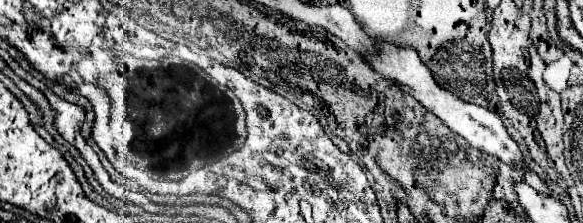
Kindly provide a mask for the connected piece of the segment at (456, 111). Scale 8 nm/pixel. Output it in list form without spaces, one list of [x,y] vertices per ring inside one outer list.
[[[379,41],[379,47],[381,47],[381,55],[367,59],[367,63],[369,63],[377,73],[381,73],[385,79],[397,83],[403,91],[407,91],[409,95],[413,95],[425,109],[433,111],[453,133],[457,133],[457,135],[461,135],[465,141],[469,141],[471,147],[475,147],[475,149],[479,149],[479,151],[485,151],[485,153],[489,153],[489,155],[499,157],[499,159],[501,159],[503,163],[507,163],[509,167],[521,167],[521,169],[525,171],[523,179],[525,179],[533,189],[537,189],[537,191],[541,191],[541,193],[545,193],[545,195],[551,195],[551,191],[547,189],[547,185],[545,185],[531,169],[525,167],[517,143],[509,137],[507,129],[503,127],[501,117],[499,117],[495,111],[489,111],[489,109],[485,109],[485,107],[479,107],[479,105],[461,101],[461,99],[455,97],[453,93],[449,93],[449,91],[445,91],[443,87],[439,87],[439,85],[435,83],[435,79],[431,77],[431,71],[425,67],[425,63],[421,61],[421,57],[419,57],[413,49],[395,47],[395,45],[389,45],[389,43],[383,43],[383,41]]]

